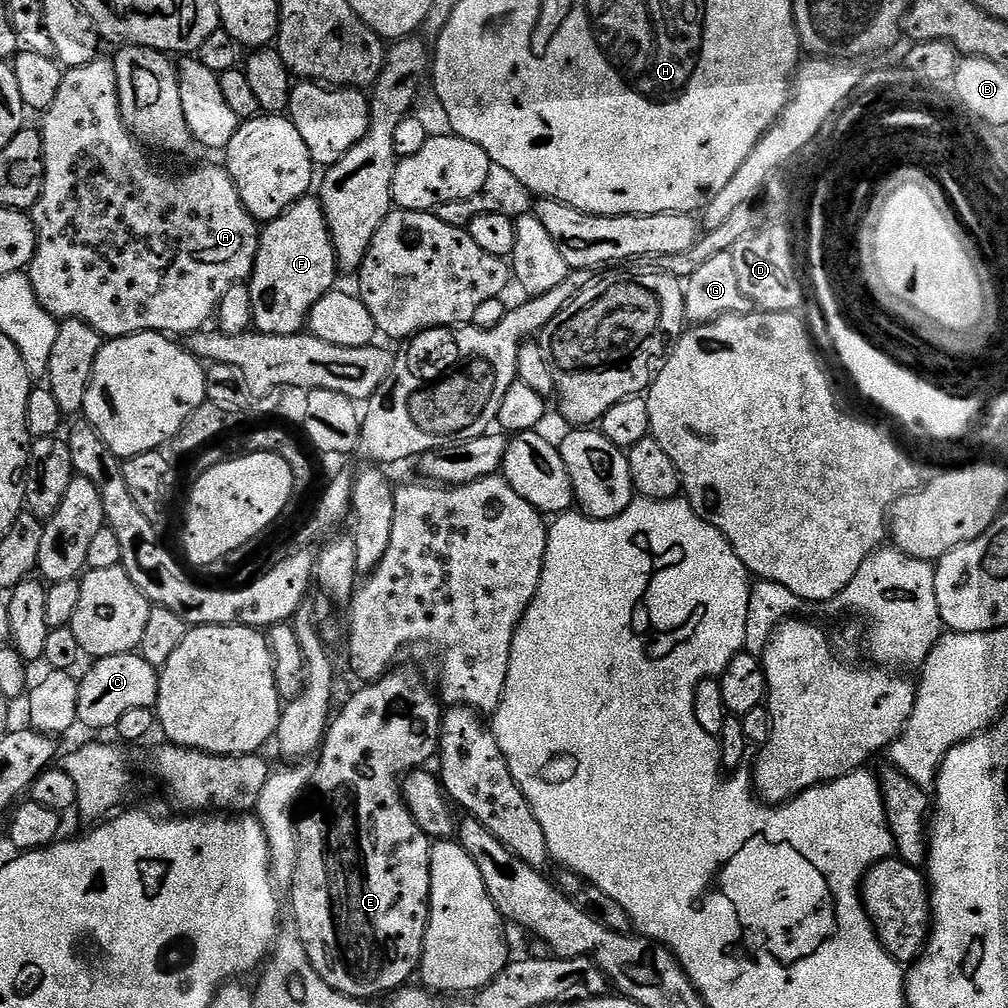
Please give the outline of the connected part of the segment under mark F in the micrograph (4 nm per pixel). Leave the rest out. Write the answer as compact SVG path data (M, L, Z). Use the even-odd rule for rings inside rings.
M309 194L290 205L277 220L263 225L248 289L257 332L294 336L305 331L308 315L325 294L337 287L336 251L319 199Z

